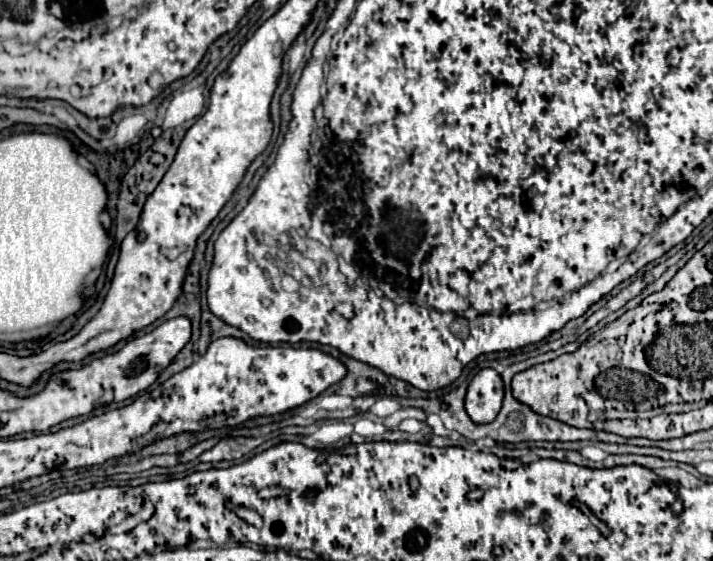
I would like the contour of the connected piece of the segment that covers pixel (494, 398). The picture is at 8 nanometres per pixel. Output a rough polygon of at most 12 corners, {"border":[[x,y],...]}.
{"border":[[481,369],[467,389],[465,409],[491,423],[503,403],[503,379]]}

